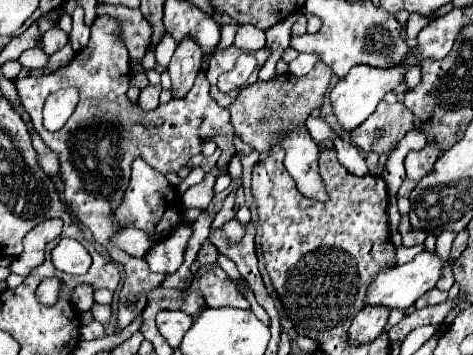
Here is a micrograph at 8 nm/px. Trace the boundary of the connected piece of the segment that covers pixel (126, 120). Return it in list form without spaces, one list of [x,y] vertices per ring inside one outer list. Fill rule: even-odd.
[[[98,16],[90,30],[92,36],[88,46],[80,50],[68,66],[58,68],[56,72],[42,78],[20,78],[16,82],[16,88],[22,106],[34,122],[36,132],[40,134],[44,144],[54,154],[58,154],[58,178],[64,184],[64,202],[68,204],[70,214],[74,214],[82,224],[88,224],[94,238],[108,250],[108,254],[116,262],[122,262],[126,268],[126,280],[118,296],[118,330],[122,330],[138,316],[140,308],[146,302],[146,292],[154,290],[164,280],[162,274],[150,272],[144,258],[132,258],[126,252],[110,246],[110,236],[120,230],[110,212],[122,200],[134,158],[146,158],[160,172],[178,172],[194,154],[200,154],[202,142],[212,140],[222,150],[221,174],[225,174],[230,160],[236,156],[236,148],[228,110],[220,108],[208,94],[210,86],[206,72],[198,72],[192,90],[182,100],[158,104],[158,108],[154,110],[142,110],[138,102],[134,104],[126,96],[130,56],[124,44],[110,34],[110,18]],[[60,86],[76,86],[80,90],[80,102],[74,114],[58,132],[48,132],[42,124],[42,109],[47,97],[60,90]],[[128,294],[136,296],[136,304],[128,306]]]

